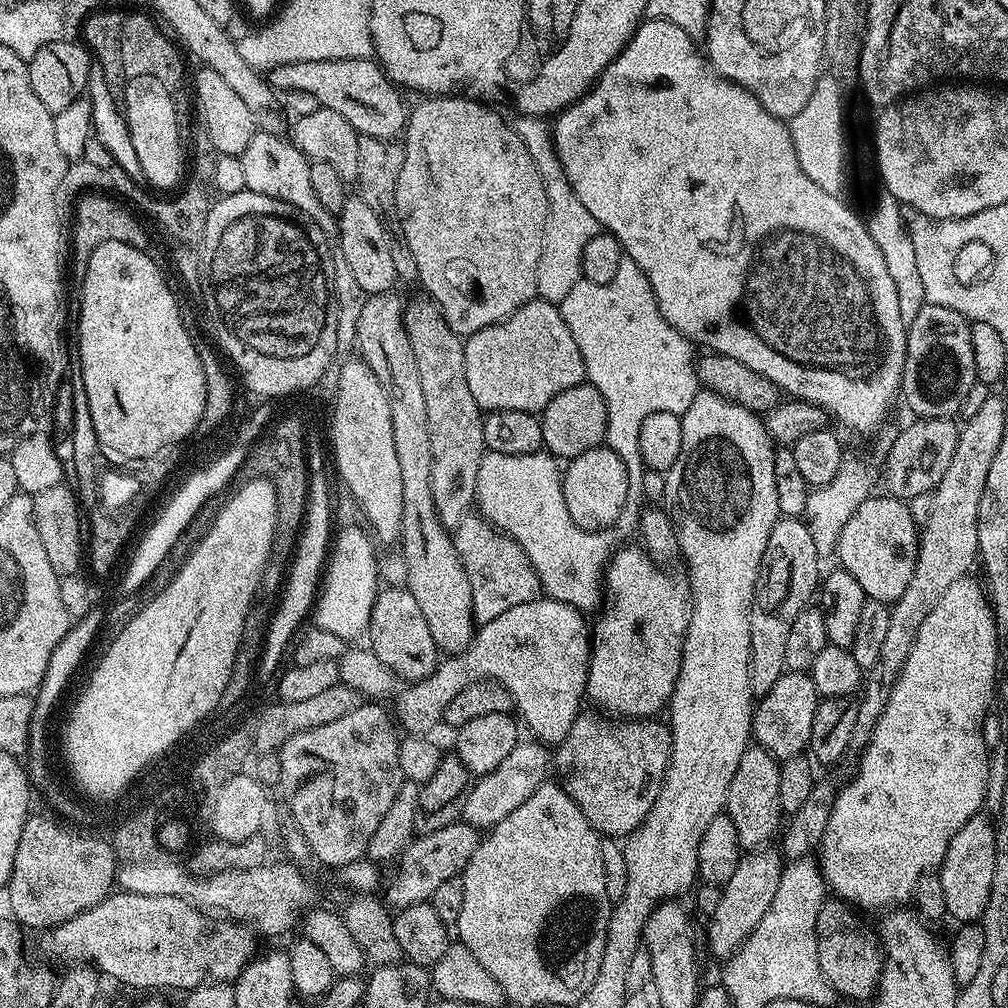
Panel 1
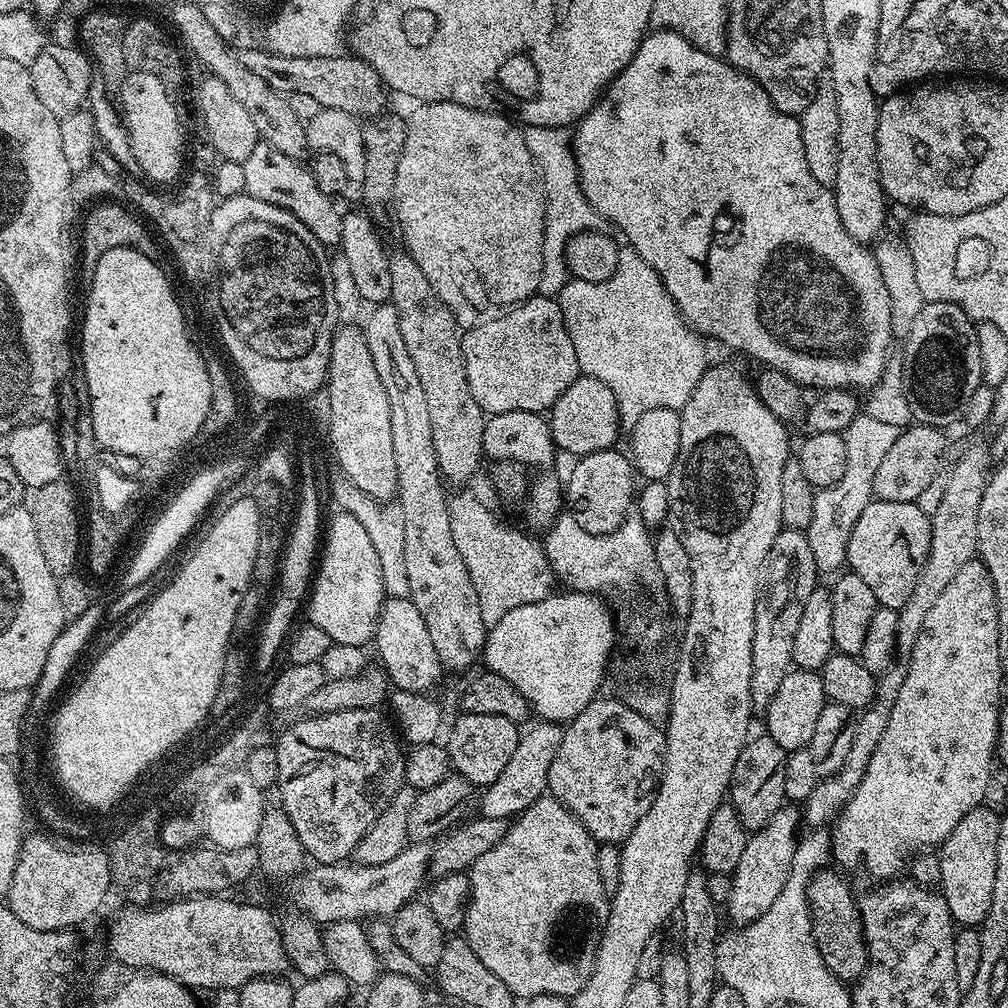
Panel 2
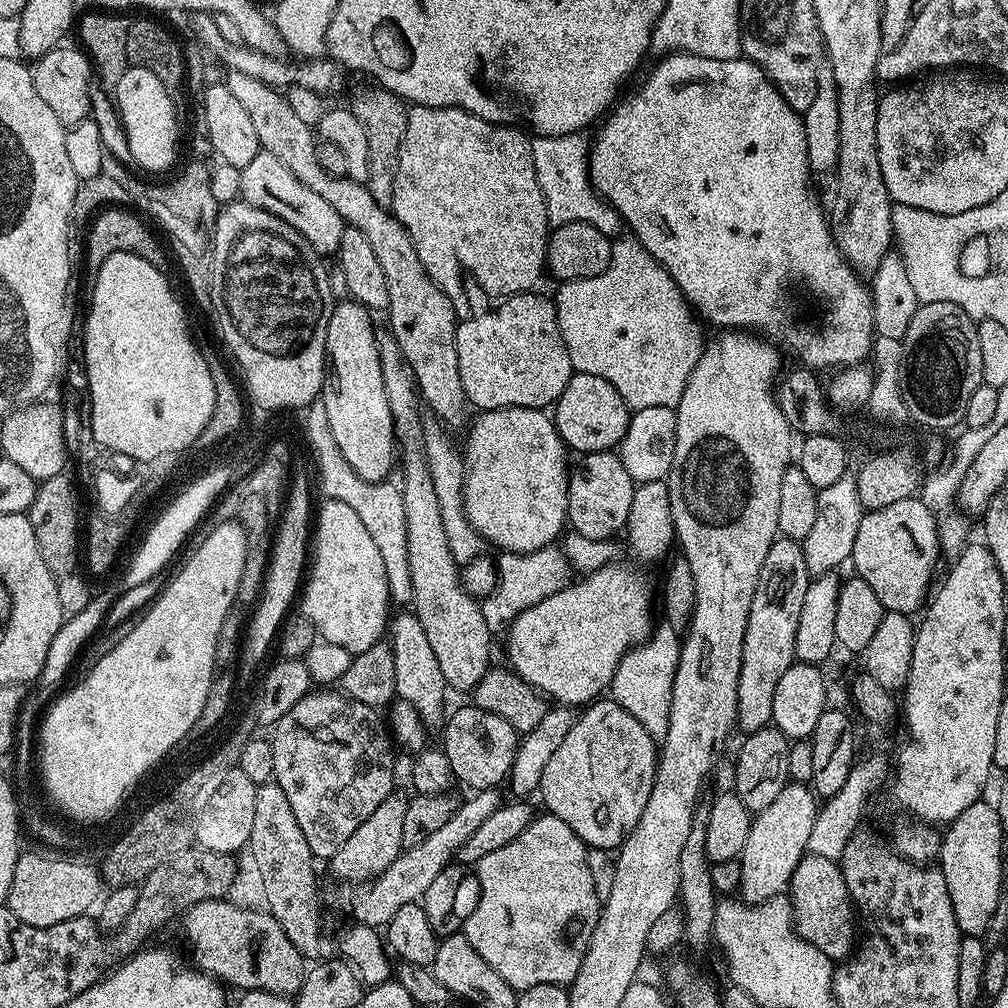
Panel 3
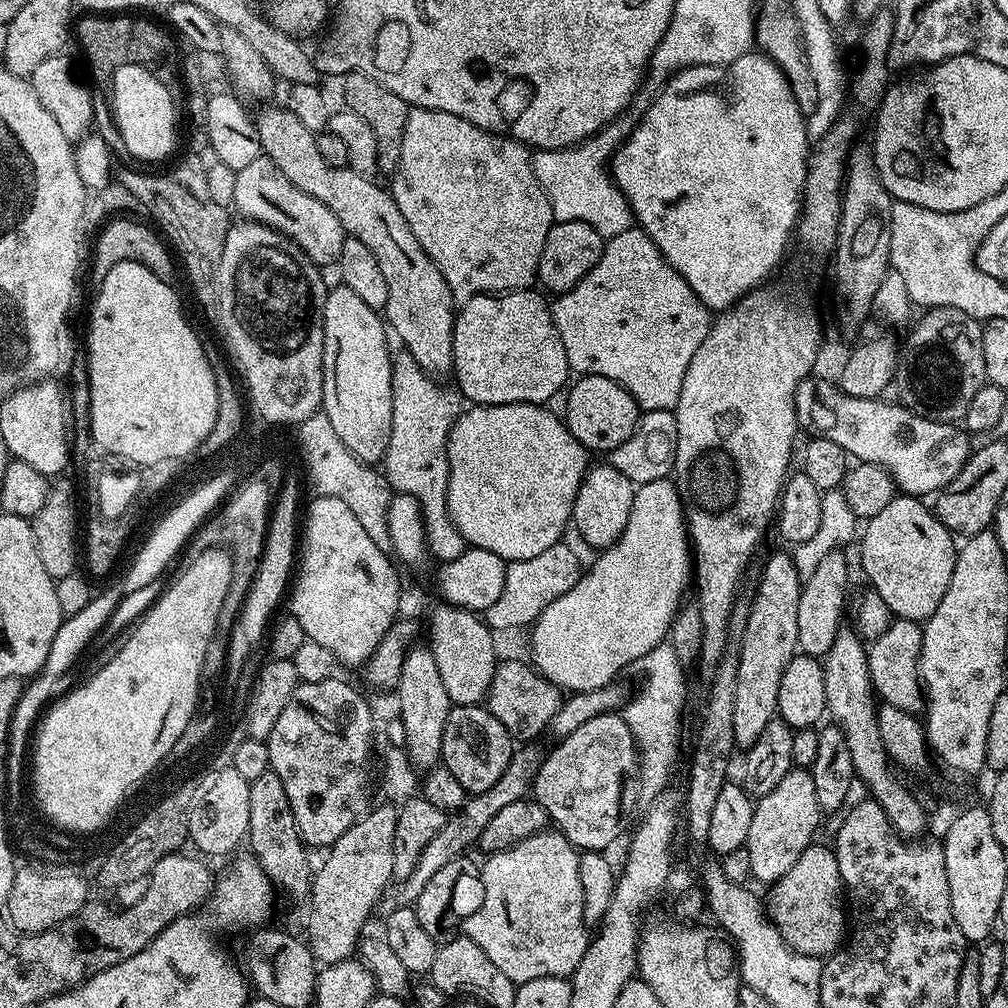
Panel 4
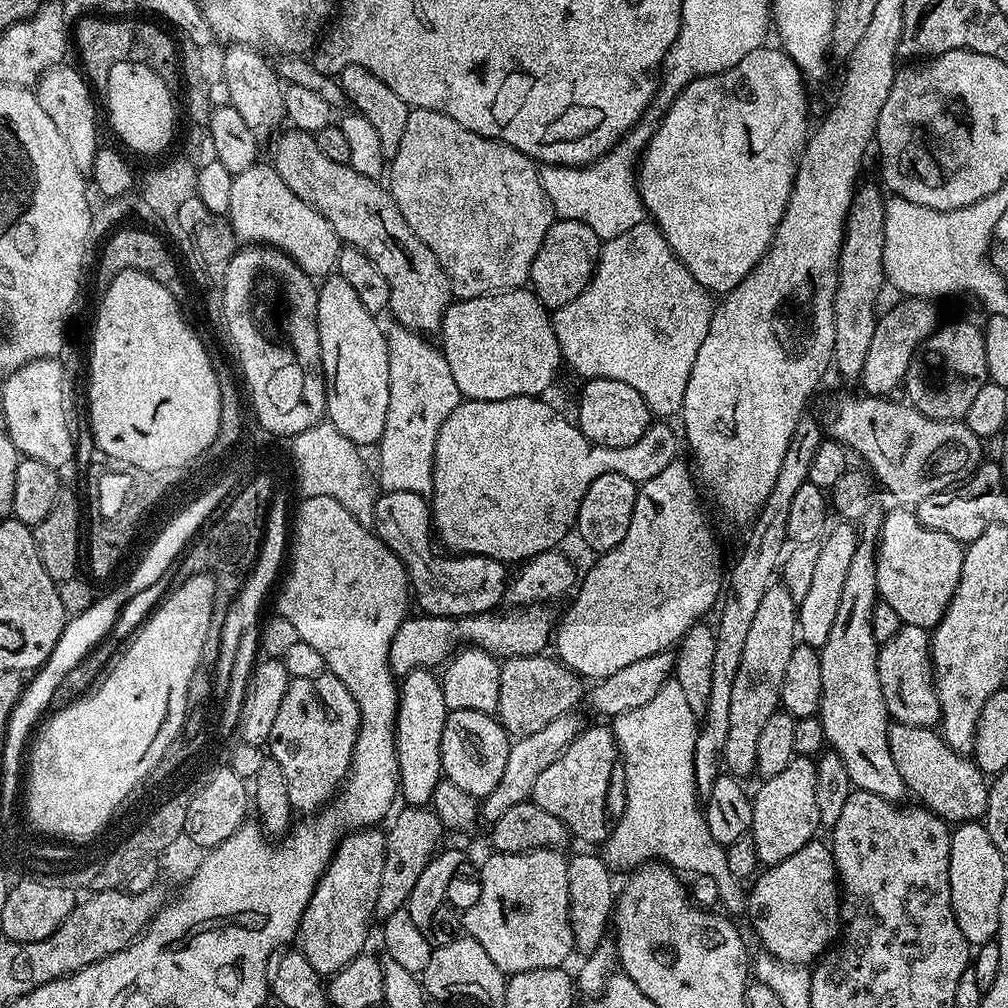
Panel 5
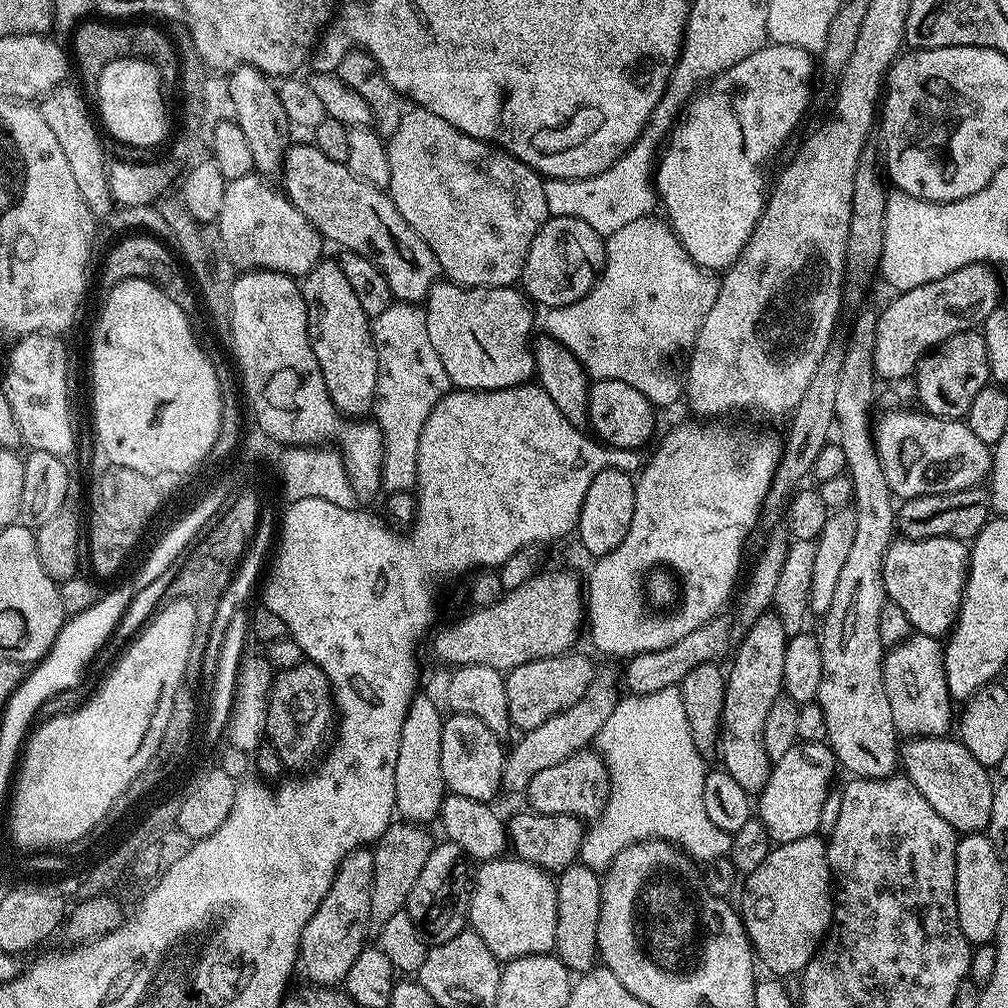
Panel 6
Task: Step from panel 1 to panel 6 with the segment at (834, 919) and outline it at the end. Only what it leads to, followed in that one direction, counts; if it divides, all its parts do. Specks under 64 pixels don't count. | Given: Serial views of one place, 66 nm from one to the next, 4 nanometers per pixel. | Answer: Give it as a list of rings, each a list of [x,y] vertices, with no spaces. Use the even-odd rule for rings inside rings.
[[[819,835],[798,838],[789,844],[773,847],[766,854],[766,862],[758,870],[747,873],[744,884],[744,897],[738,903],[738,911],[748,932],[759,963],[769,968],[769,973],[780,978],[789,978],[803,973],[804,968],[812,961],[812,955],[824,942],[832,926],[832,909],[834,907],[834,881],[832,867],[828,861],[827,843]]]

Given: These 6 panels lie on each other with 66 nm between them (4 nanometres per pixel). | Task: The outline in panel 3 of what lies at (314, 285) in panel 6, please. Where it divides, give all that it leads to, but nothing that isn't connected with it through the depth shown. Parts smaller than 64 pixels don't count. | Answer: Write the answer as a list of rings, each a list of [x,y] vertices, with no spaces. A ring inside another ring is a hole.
[[[344,298],[341,304],[339,301],[333,307],[330,314],[330,326],[326,330],[326,350],[324,351],[326,371],[322,389],[322,403],[326,406],[326,418],[330,422],[331,433],[334,434],[334,439],[338,442],[338,449],[341,450],[342,456],[346,458],[346,462],[353,467],[358,477],[365,479],[368,483],[378,483],[380,481],[387,481],[392,476],[390,475],[392,472],[392,451],[397,451],[398,445],[396,442],[396,431],[392,425],[390,402],[386,402],[386,386],[382,386],[382,362],[378,358],[378,346],[376,345],[378,328],[372,325],[372,319],[374,319],[373,313],[369,309],[364,308],[358,301],[351,298]]]

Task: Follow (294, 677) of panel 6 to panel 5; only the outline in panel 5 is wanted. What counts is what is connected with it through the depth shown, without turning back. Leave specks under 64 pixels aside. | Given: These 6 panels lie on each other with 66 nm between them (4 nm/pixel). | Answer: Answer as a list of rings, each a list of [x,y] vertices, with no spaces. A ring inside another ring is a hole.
[[[325,670],[319,676],[289,679],[286,696],[282,698],[282,706],[278,706],[278,715],[274,718],[274,726],[270,729],[266,752],[271,760],[282,766],[286,786],[290,786],[290,802],[297,813],[319,813],[337,795],[338,789],[348,779],[359,733],[360,711],[350,690],[342,686],[337,676]]]

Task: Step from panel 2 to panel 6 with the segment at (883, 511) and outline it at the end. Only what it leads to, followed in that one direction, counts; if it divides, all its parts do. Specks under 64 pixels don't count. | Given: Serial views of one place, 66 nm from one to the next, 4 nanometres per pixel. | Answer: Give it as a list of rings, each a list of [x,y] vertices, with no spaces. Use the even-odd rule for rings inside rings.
[[[949,536],[925,540],[896,538],[886,550],[882,566],[884,595],[905,612],[919,635],[944,638],[955,626],[968,581],[969,555],[965,541]]]

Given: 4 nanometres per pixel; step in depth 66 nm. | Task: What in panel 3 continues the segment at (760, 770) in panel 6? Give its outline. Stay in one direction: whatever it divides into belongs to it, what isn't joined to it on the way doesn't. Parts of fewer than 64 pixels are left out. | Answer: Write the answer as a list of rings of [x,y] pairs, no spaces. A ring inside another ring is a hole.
[[[775,540],[760,571],[760,581],[750,602],[746,638],[742,642],[736,715],[741,733],[757,732],[772,724],[778,678],[782,678],[782,674],[786,674],[788,667],[796,660],[798,617],[802,615],[802,601],[806,599],[809,579],[801,545],[795,540]]]

